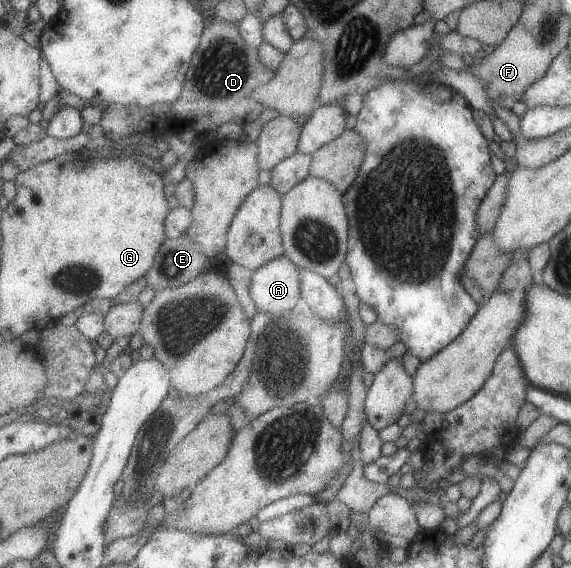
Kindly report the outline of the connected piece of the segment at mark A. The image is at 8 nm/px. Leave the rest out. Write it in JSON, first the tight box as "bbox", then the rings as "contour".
{"bbox":[250,255,303,317],"contour":[[[287,255],[255,271],[250,292],[258,311],[279,317],[303,309],[301,279],[301,268]]]}

